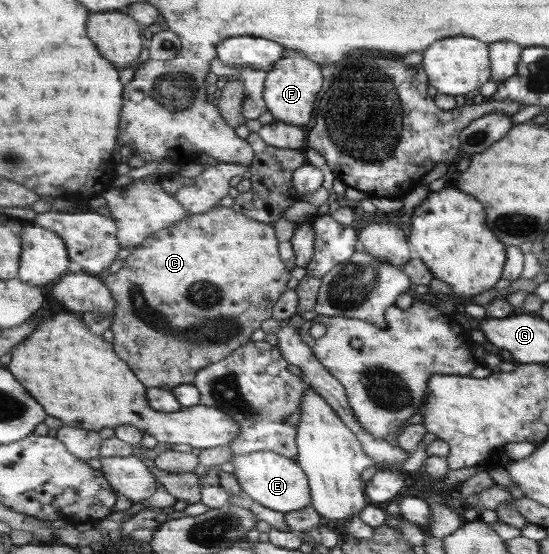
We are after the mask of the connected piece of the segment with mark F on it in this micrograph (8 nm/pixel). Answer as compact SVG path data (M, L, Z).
M286 50L284 57L267 72L263 96L274 119L290 125L308 125L310 119L314 117L314 105L318 93L322 91L322 85L324 85L324 77L318 62L308 59L307 55L299 51Z

